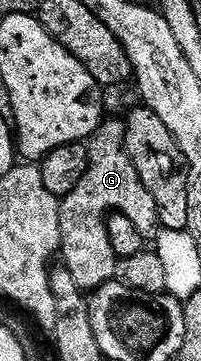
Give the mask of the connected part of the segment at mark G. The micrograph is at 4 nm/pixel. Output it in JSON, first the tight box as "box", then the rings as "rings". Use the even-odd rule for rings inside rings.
{"box":[60,120,161,264],"rings":[[[102,120],[101,125],[88,138],[89,162],[87,175],[71,191],[71,195],[60,198],[61,203],[61,247],[60,252],[73,253],[79,264],[89,261],[89,241],[108,242],[107,218],[110,213],[122,213],[143,231],[147,239],[156,238],[161,229],[159,211],[151,191],[143,183],[132,156],[125,149],[125,127],[120,120]]]}

